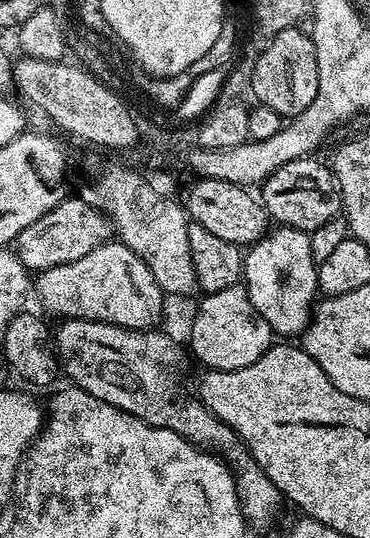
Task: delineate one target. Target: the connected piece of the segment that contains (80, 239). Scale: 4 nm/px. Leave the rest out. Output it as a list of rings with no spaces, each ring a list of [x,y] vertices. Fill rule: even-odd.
[[[67,196],[52,212],[44,212],[40,220],[28,224],[19,232],[16,239],[16,253],[20,261],[31,272],[41,272],[56,268],[60,264],[72,264],[92,252],[92,248],[104,245],[111,237],[112,227],[105,214],[97,205],[85,202],[82,198]]]

